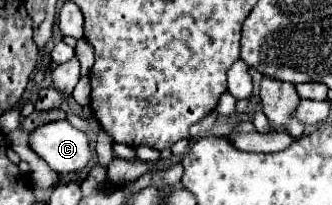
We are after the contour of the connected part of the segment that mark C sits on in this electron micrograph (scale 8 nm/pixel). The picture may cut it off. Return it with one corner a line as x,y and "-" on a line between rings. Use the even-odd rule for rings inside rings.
53,121
35,129
31,147
57,173
81,171
93,155
89,137
67,121

